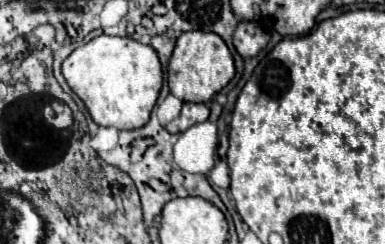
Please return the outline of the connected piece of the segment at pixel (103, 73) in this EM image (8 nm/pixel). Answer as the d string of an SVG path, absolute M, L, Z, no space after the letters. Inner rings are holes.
M102 34L92 38L64 60L62 74L68 86L86 104L92 120L98 126L114 126L118 130L142 128L162 88L162 68L156 50L128 36Z

